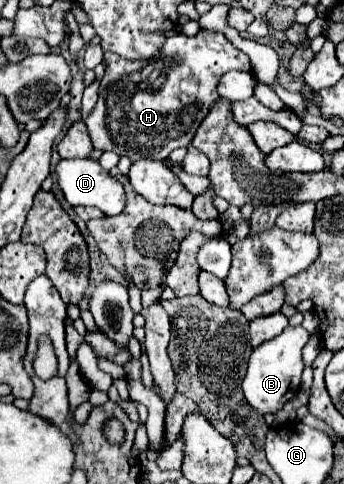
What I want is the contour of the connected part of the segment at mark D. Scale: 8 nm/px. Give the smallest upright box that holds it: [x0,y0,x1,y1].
[56,158,126,216]

